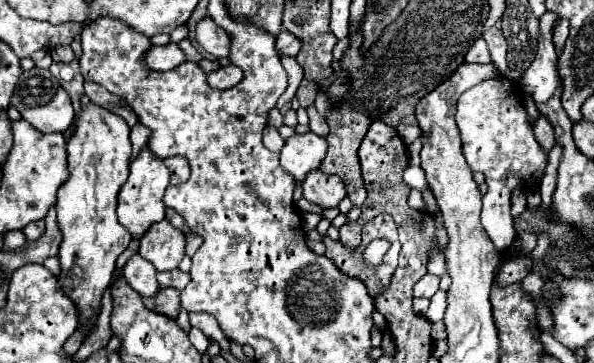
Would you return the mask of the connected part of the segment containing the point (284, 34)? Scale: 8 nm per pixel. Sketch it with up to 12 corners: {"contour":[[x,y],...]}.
{"contour":[[281,30],[275,48],[279,54],[295,56],[301,40]]}

